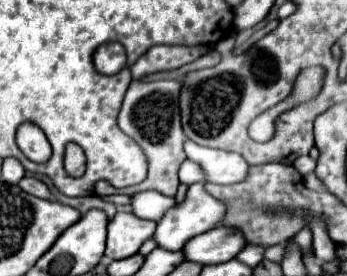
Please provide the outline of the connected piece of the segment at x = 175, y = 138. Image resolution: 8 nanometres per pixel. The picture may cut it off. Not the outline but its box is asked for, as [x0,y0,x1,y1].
[118,80,186,198]

